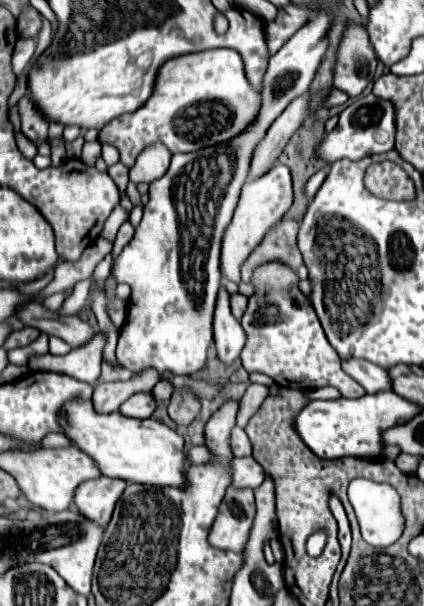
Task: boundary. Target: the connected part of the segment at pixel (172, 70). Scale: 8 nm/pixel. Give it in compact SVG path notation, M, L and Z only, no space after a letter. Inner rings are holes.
M206 50L206 52L192 52L188 56L174 56L172 60L166 60L160 66L160 72L156 74L156 84L152 90L152 96L146 100L142 108L136 112L108 122L108 128L102 128L98 132L98 140L112 144L120 152L120 162L124 166L132 168L136 162L136 156L150 144L162 142L170 148L170 152L194 152L206 146L214 146L218 142L226 142L234 136L238 136L258 114L260 108L260 92L256 92L246 76L242 58L236 50Z

